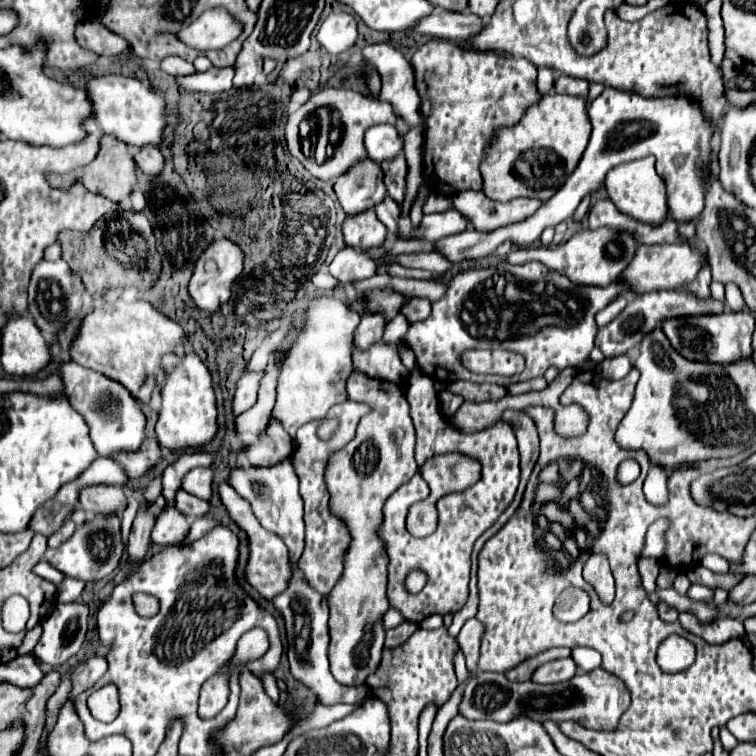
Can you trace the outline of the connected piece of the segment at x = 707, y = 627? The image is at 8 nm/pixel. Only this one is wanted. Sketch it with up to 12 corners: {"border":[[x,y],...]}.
{"border":[[682,612],[678,620],[686,630],[708,644],[724,644],[746,634],[734,618],[702,624],[694,614]]}

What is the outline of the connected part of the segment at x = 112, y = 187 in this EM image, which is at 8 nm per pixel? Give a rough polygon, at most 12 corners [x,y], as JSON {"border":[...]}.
{"border":[[100,138],[98,156],[78,176],[46,172],[52,188],[80,182],[118,202],[136,182],[132,148]]}

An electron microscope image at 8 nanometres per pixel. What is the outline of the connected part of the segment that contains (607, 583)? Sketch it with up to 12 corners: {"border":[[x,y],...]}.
{"border":[[592,555],[583,578],[601,601],[615,598],[614,577],[608,559]]}

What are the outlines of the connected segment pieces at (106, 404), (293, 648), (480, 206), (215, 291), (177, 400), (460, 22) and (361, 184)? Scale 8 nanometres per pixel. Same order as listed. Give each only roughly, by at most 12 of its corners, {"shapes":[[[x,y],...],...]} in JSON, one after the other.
{"shapes":[[[60,362],[100,456],[136,452],[146,416],[122,384]],[[300,574],[274,598],[292,676],[320,704],[360,704],[328,668],[328,602]],[[476,190],[454,196],[470,226],[490,232],[526,220],[542,202],[494,202]],[[214,240],[188,284],[200,310],[214,312],[242,274],[242,250]],[[182,354],[160,388],[160,446],[194,448],[218,430],[212,378]],[[436,8],[414,30],[438,40],[468,40],[484,26],[474,14]],[[370,158],[336,180],[350,216],[386,196],[380,164]]]}

